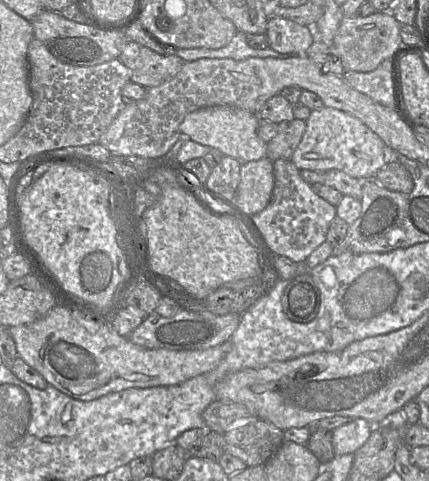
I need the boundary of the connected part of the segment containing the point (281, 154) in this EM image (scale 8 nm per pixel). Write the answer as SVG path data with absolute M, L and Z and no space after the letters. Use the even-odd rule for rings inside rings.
M300 119L282 121L277 124L277 134L267 143L266 156L271 161L291 159L306 129L306 122Z

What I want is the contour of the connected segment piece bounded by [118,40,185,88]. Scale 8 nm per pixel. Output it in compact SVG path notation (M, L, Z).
M126 40L118 58L131 70L131 80L144 88L173 78L185 63L176 54L161 55L137 42Z

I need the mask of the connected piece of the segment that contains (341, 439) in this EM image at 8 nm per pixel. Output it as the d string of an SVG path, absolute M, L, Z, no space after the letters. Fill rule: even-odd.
M351 419L332 431L332 444L336 456L354 454L369 438L372 424L365 419Z

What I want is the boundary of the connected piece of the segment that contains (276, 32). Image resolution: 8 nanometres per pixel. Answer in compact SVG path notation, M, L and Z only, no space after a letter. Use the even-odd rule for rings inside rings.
M270 16L266 35L269 48L291 56L307 56L314 42L314 26L307 27L278 16Z

